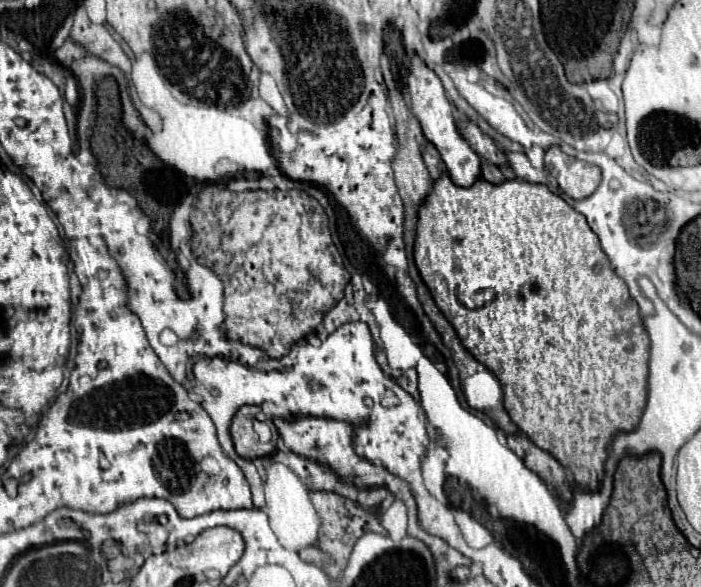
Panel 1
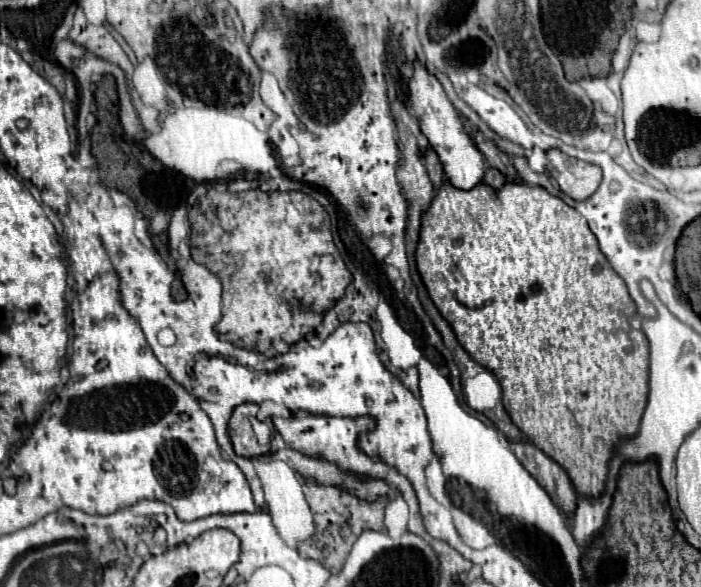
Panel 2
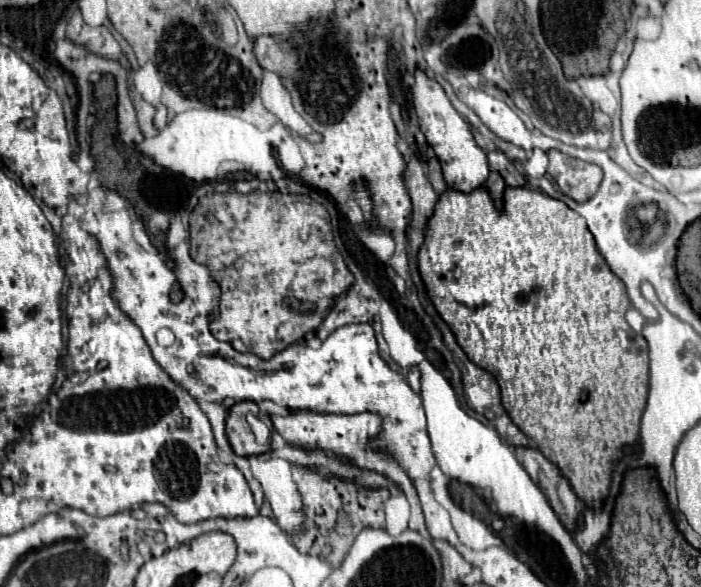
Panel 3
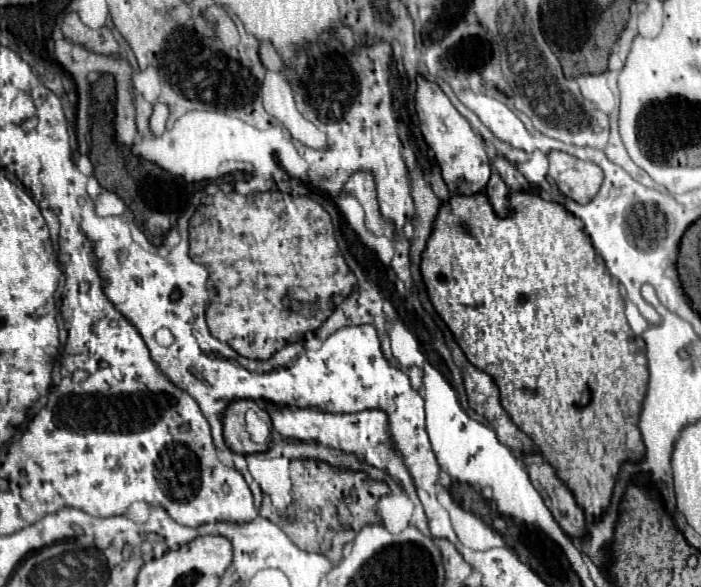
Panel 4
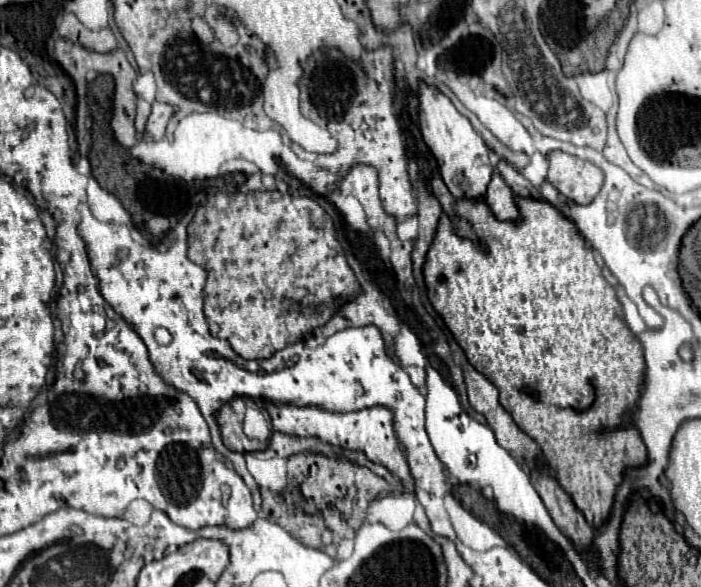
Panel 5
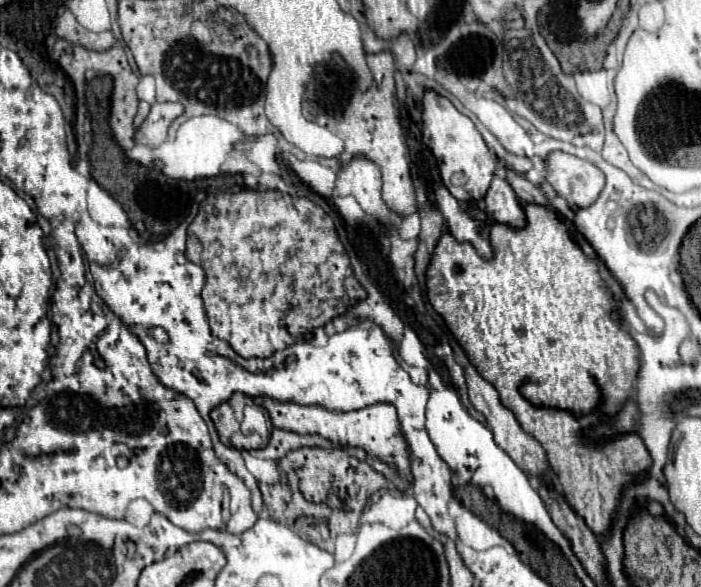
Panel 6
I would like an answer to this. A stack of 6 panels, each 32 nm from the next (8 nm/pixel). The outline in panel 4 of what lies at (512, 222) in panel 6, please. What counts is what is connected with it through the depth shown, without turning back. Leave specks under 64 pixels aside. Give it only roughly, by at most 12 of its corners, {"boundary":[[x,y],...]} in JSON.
{"boundary":[[498,172],[486,186],[486,196],[500,218],[512,214],[510,188]]}

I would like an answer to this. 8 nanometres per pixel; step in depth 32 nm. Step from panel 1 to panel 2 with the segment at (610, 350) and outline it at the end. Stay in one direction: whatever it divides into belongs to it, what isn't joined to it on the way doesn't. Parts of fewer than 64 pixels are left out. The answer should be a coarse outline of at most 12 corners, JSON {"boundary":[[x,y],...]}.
{"boundary":[[448,182],[418,272],[582,498],[648,340],[586,218]]}

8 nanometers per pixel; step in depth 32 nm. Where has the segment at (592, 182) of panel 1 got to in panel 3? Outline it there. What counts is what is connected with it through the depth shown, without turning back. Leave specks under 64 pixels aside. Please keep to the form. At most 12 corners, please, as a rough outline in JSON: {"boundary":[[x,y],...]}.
{"boundary":[[550,150],[548,174],[562,194],[586,202],[602,182],[600,166]]}

